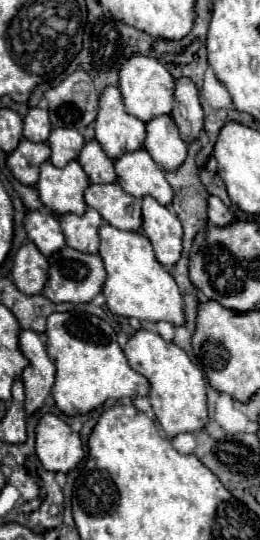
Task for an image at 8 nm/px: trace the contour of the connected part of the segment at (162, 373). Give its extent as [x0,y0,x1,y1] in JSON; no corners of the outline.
[124,330,208,438]

